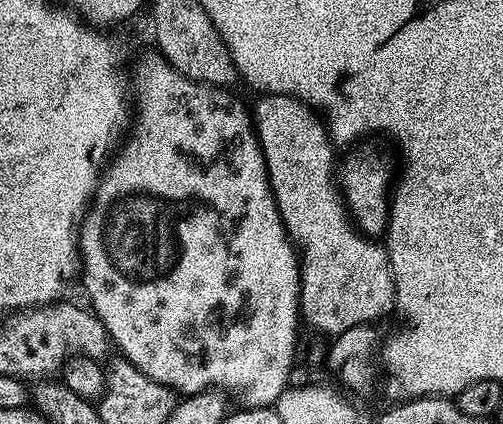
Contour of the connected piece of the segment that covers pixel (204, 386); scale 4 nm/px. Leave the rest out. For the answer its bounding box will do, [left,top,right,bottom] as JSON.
[79,53,301,408]

